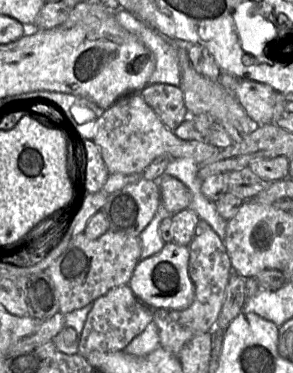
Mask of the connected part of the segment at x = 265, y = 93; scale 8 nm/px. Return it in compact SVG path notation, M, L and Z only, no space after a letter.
M241 80L235 97L245 113L258 125L272 123L276 92L271 86L251 81Z

